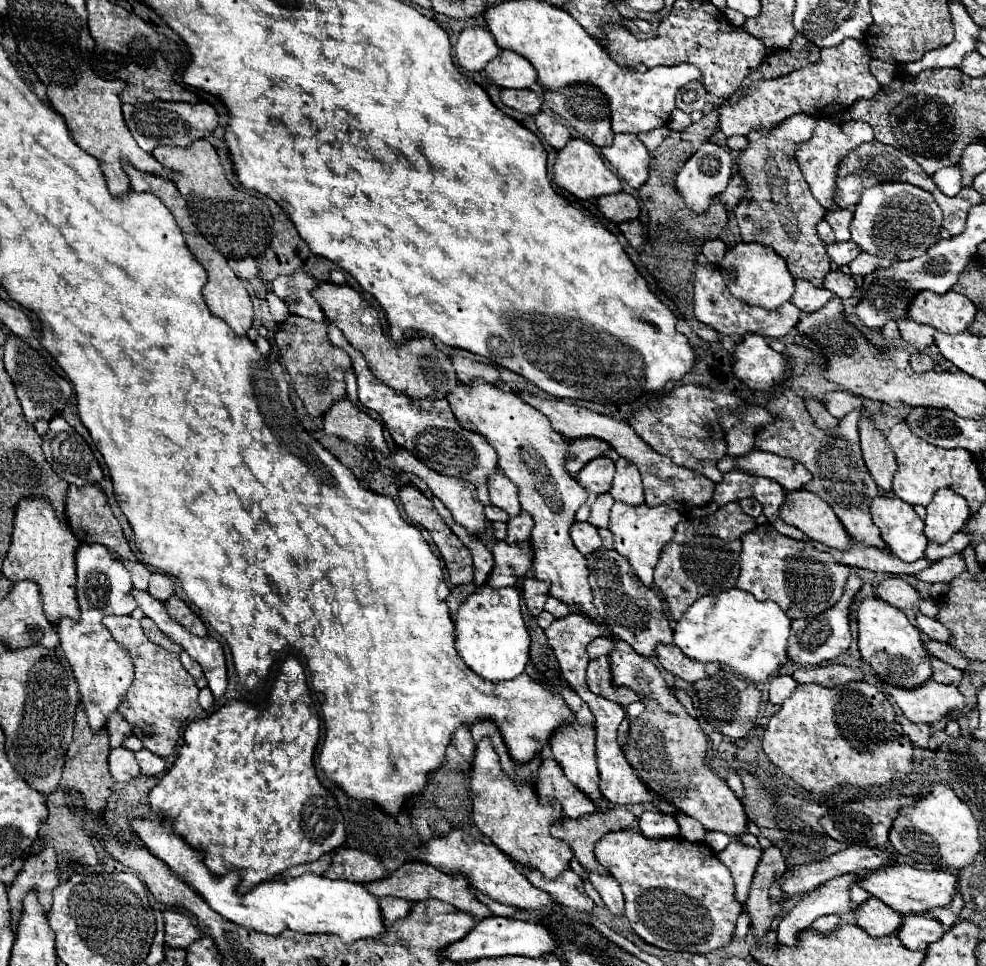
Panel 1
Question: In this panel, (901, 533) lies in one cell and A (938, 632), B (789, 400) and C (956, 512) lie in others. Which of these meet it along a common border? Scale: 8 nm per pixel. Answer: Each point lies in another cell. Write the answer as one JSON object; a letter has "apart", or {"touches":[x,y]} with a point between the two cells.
{"A":"apart","B":{"touches":[875,523]},"C":{"touches":[923,531]}}

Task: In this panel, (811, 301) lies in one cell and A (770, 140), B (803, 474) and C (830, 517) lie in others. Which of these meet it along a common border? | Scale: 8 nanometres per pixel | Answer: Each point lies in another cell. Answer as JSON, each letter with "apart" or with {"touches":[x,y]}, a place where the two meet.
{"A":{"touches":[809,282]},"B":"apart","C":"apart"}

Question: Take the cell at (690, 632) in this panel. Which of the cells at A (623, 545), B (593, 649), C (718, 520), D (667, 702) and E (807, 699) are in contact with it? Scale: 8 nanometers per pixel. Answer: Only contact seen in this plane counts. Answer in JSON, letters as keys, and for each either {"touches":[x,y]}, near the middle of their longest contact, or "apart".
{"A":"apart","B":"apart","C":{"touches":[704,596]},"D":"apart","E":"apart"}

